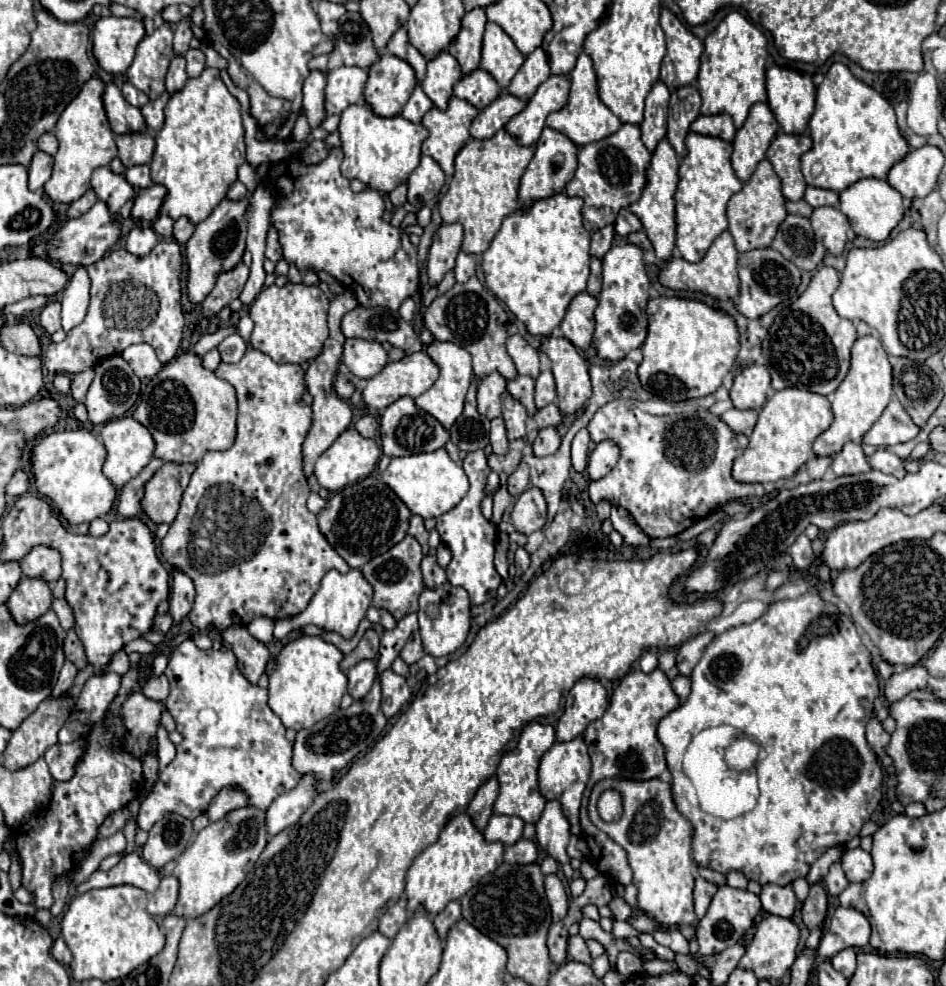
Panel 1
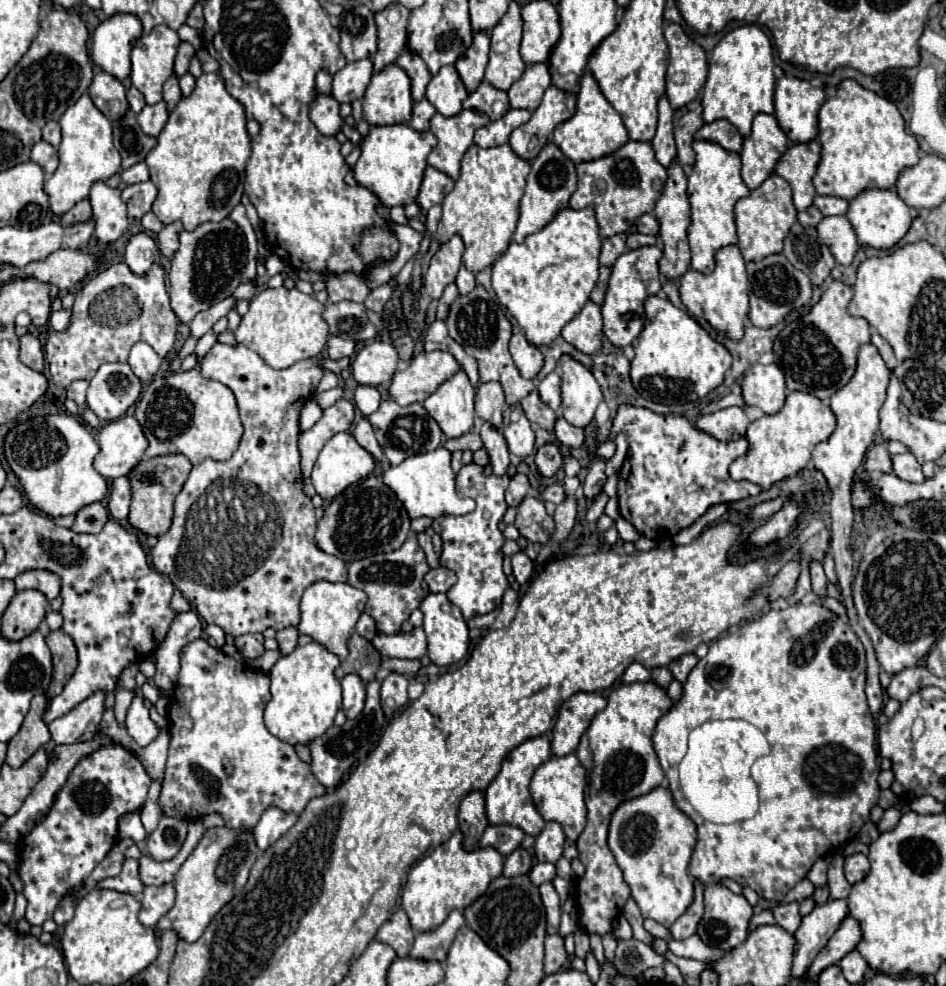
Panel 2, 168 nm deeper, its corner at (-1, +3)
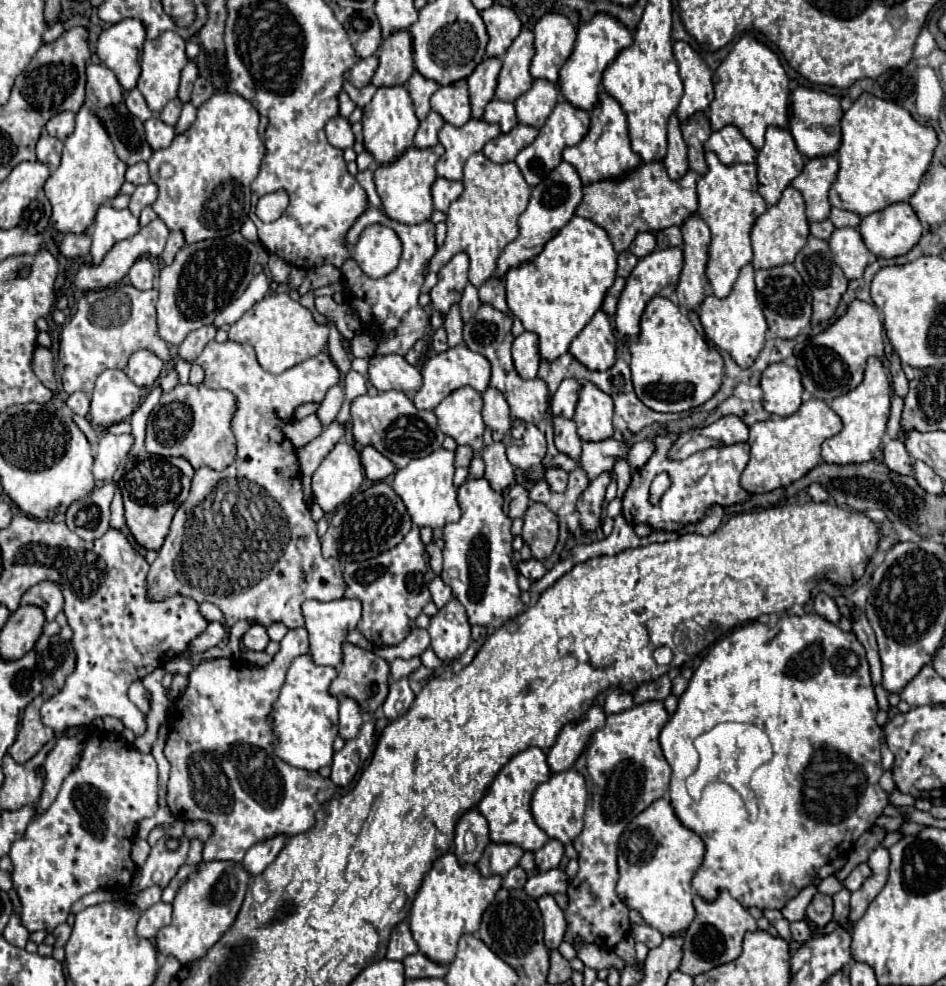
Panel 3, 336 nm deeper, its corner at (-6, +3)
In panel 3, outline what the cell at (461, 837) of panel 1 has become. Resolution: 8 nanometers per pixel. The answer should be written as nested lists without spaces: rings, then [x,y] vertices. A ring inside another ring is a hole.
[[[453,852],[439,856],[431,870],[423,876],[421,888],[411,904],[409,926],[419,950],[439,964],[451,964],[457,954],[457,942],[463,934],[475,934],[479,930],[481,914],[495,898],[503,884],[499,874],[489,878],[481,876],[475,864],[463,864]]]

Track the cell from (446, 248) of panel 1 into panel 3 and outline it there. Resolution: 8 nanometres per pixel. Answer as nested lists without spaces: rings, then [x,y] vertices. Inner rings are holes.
[[[465,252],[455,254],[451,262],[439,270],[437,274],[439,280],[431,290],[431,302],[435,310],[447,314],[451,304],[461,300],[463,288],[467,284],[467,270],[469,270],[469,256]]]

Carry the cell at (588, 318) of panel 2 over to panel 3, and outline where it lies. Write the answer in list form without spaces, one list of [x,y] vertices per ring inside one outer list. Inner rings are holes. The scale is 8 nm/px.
[[[599,310],[571,342],[569,352],[581,364],[589,366],[589,370],[607,370],[615,362],[615,346],[617,340],[613,336],[609,316]]]

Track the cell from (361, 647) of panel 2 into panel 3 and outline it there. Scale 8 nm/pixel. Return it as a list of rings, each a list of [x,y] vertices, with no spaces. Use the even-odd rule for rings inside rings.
[[[345,642],[343,664],[339,668],[337,678],[331,682],[329,692],[335,696],[337,694],[351,696],[359,702],[361,710],[373,714],[383,704],[383,700],[387,698],[387,686],[389,686],[389,664],[383,658],[379,658],[377,654],[373,654],[371,650],[363,650],[351,642]]]

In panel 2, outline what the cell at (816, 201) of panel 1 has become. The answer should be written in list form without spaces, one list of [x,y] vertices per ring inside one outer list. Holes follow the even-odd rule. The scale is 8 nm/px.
[[[816,196],[814,206],[824,216],[844,216],[848,212],[848,200],[836,198],[836,196]]]

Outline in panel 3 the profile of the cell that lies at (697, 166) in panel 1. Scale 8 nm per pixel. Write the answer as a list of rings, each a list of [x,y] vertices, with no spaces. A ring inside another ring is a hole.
[[[707,152],[705,154],[705,160],[707,160],[707,174],[701,176],[697,180],[697,198],[699,198],[699,214],[701,218],[707,222],[707,226],[711,228],[711,244],[709,244],[709,260],[707,260],[707,268],[705,268],[705,274],[707,274],[707,280],[709,280],[709,286],[713,290],[713,294],[717,298],[725,298],[725,294],[729,294],[733,282],[737,280],[737,274],[739,270],[751,262],[753,258],[753,252],[751,252],[751,242],[749,242],[749,232],[751,232],[751,226],[755,222],[755,218],[759,214],[763,214],[767,210],[767,204],[765,200],[757,194],[757,168],[755,164],[723,164],[715,152]]]

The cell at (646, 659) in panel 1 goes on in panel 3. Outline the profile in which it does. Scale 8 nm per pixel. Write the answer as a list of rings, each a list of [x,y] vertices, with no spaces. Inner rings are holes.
[[[621,686],[613,688],[609,694],[607,694],[607,700],[605,700],[605,714],[613,714],[617,710],[627,710],[629,706],[633,706],[633,694],[629,690],[623,690]]]

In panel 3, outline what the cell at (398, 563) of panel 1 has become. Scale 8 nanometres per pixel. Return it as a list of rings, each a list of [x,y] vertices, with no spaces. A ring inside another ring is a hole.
[[[413,526],[403,542],[393,550],[365,562],[345,564],[343,578],[347,584],[345,596],[359,598],[363,602],[363,616],[357,630],[363,632],[363,636],[375,646],[389,646],[401,642],[411,632],[415,618],[421,614],[423,606],[431,602],[429,582],[435,578],[435,574],[429,568],[425,544],[419,538],[419,528]]]

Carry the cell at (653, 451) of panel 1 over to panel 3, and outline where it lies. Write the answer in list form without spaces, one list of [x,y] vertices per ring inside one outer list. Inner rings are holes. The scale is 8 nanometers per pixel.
[[[675,432],[655,436],[651,440],[655,444],[655,452],[647,460],[647,464],[641,466],[633,474],[633,480],[623,496],[623,518],[631,526],[643,522],[643,524],[651,526],[653,530],[679,532],[683,526],[699,522],[705,516],[707,508],[711,508],[713,504],[731,506],[731,504],[741,504],[753,496],[751,492],[743,490],[739,484],[739,476],[749,462],[749,444],[747,442],[733,444],[733,446],[707,448],[707,450],[691,454],[685,460],[669,460],[669,450],[677,442],[677,438],[679,438],[679,434],[675,434]],[[661,472],[669,474],[671,486],[661,496],[659,504],[651,504],[649,502],[649,486],[651,486],[653,478]]]

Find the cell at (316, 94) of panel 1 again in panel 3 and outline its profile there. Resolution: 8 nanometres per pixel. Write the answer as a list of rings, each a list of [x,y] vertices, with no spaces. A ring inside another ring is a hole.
[[[335,116],[331,118],[327,124],[325,124],[325,132],[327,132],[327,140],[337,146],[337,148],[351,148],[353,142],[355,142],[355,136],[353,136],[353,130],[351,130],[351,124],[347,118],[343,116]]]

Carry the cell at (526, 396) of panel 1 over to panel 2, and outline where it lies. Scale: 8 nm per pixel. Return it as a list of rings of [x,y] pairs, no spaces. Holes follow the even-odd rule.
[[[534,390],[532,394],[528,394],[528,396],[520,402],[520,406],[522,406],[522,410],[524,410],[524,414],[526,414],[526,418],[528,418],[530,422],[534,422],[534,424],[538,424],[540,428],[552,432],[552,426],[556,424],[558,414],[556,414],[550,406],[542,404],[542,400],[540,400],[540,396],[538,396],[536,390]]]

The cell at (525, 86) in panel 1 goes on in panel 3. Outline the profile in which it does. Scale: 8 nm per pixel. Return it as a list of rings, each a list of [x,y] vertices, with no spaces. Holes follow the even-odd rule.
[[[533,80],[533,86],[521,94],[515,102],[517,108],[517,118],[519,122],[529,122],[529,126],[537,126],[541,128],[545,124],[545,118],[549,116],[549,110],[553,110],[553,106],[559,100],[559,92],[557,86],[549,80]]]

